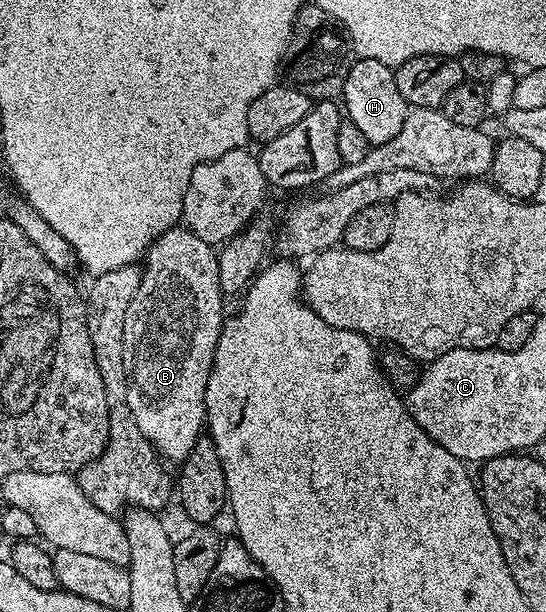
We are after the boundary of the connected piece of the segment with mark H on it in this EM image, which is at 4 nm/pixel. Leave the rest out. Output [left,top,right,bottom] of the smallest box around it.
[340,57,408,146]

